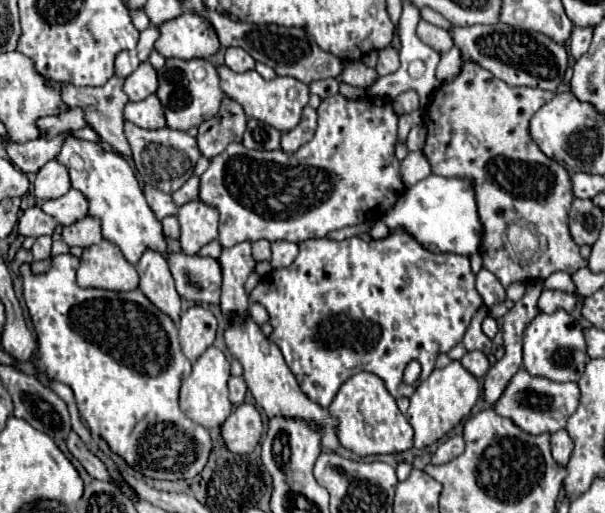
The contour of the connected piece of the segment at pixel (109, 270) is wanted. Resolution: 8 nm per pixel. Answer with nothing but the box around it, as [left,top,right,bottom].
[76,240,138,292]

